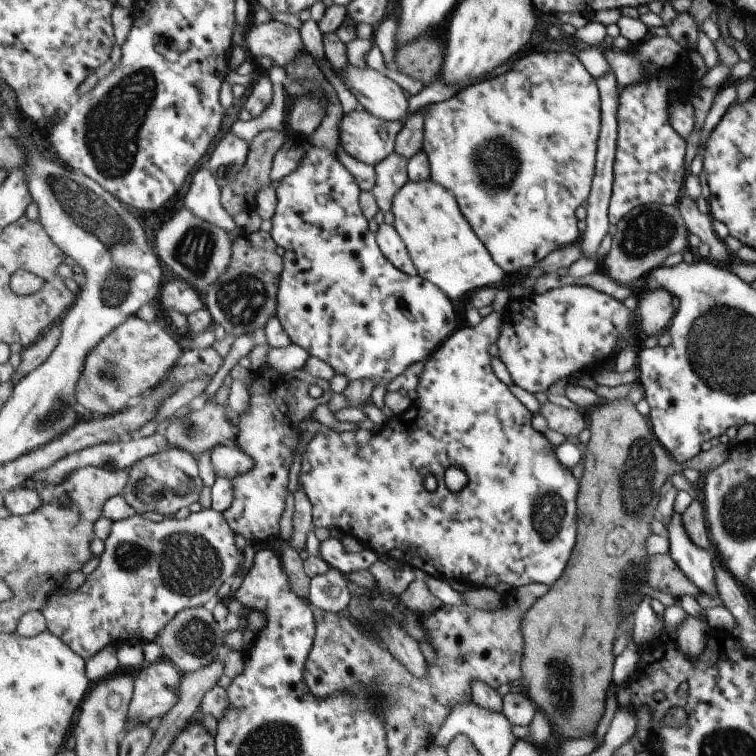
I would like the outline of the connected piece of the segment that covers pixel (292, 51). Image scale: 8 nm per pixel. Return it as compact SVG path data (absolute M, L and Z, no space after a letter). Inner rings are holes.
M269 21L265 24L251 24L245 32L245 44L250 53L250 57L268 56L281 68L285 68L287 63L290 63L294 58L299 58L302 55L312 56L304 47L301 34L296 28L285 26L280 22Z

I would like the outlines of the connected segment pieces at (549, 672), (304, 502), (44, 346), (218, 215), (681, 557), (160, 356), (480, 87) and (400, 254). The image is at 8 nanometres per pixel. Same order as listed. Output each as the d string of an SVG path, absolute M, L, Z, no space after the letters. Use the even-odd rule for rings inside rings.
M629 397L602 401L590 414L590 441L584 454L584 472L578 492L578 544L570 558L563 577L551 590L535 601L533 608L521 620L521 634L525 638L523 677L528 685L529 697L550 721L553 735L558 740L582 739L597 730L605 716L605 696L614 682L613 644L621 633L623 620L634 620L637 608L644 596L649 596L651 586L647 582L647 560L651 555L645 550L645 539L653 534L651 522L663 520L659 501L663 484L676 472L693 468L706 474L725 462L729 445L719 443L707 451L699 452L685 464L677 464L675 458L659 442L649 417L639 414ZM609 549L627 550L621 556L611 556Z
M298 485L295 492L295 511L292 518L293 534L289 541L295 550L305 550L305 542L307 542L307 534L313 530L313 504L309 502L303 486Z
M61 324L51 326L51 334L46 334L47 338L39 339L34 345L22 348L19 352L20 362L15 370L12 383L16 385L21 382L29 373L49 360L49 356L54 348L59 346L62 337Z
M209 165L199 168L192 176L190 187L184 196L184 206L197 214L197 218L219 226L232 234L241 230L236 220L225 212L222 201L222 187Z
M673 510L673 520L666 528L668 531L669 553L681 572L687 576L689 582L702 594L709 598L717 598L715 578L713 578L713 562L711 556L714 551L697 548L685 534L681 514Z
M136 315L129 318L125 324L121 324L115 332L111 332L107 338L89 356L85 361L83 376L77 384L77 400L83 406L84 412L88 414L95 412L101 416L111 416L119 414L125 410L131 402L131 398L137 400L141 398L147 390L154 390L167 377L167 374L177 364L179 357L184 350L179 346L179 341L171 336L167 328L163 328L159 322L146 322Z
M573 49L565 52L536 50L526 52L525 56L517 59L511 69L503 74L469 85L460 90L454 97L440 103L433 103L431 110L425 114L425 140L422 151L425 152L431 164L431 176L435 182L443 184L451 190L462 207L470 225L474 227L475 234L486 243L490 253L494 255L495 262L504 267L506 273L519 271L519 268L536 266L549 257L559 248L571 246L581 239L579 232L579 218L577 208L583 206L591 196L594 178L598 166L598 144L602 132L602 98L598 87L598 79L587 70L579 60Z
M381 224L376 232L376 237L378 238L379 246L382 247L383 254L386 254L386 257L399 270L412 277L419 275L419 270L417 270L411 258L406 242L393 224Z

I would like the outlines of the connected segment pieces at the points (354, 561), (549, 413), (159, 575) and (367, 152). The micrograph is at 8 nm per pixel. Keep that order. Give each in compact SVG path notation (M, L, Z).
M333 536L320 542L319 552L321 558L331 567L347 575L357 570L369 570L381 558L378 552L370 547L364 547L356 553L347 552L341 544L341 539Z
M550 401L541 406L540 414L548 423L549 429L561 432L565 436L579 436L587 428L587 422L579 410L563 408Z
M121 495L107 502L104 516L113 524L105 540L106 553L100 556L98 567L77 592L53 594L42 610L48 630L59 635L85 659L95 656L109 644L137 645L155 640L178 613L214 603L219 588L231 576L236 576L244 561L243 550L235 544L233 527L224 513L213 508L190 513L186 519L166 517L156 523L143 518Z
M359 105L342 116L338 144L357 160L376 166L396 152L398 134L405 123L383 120Z

